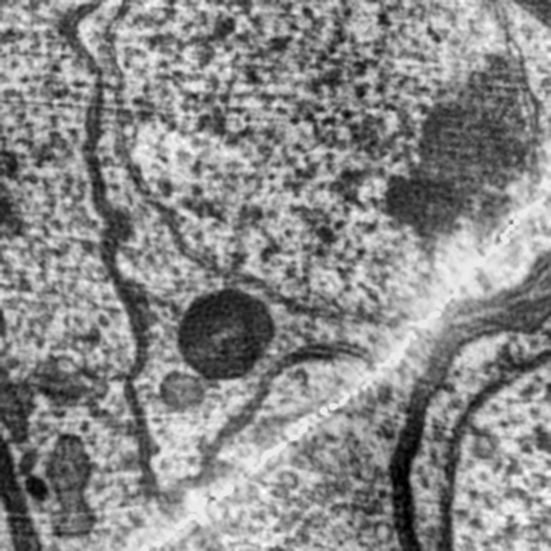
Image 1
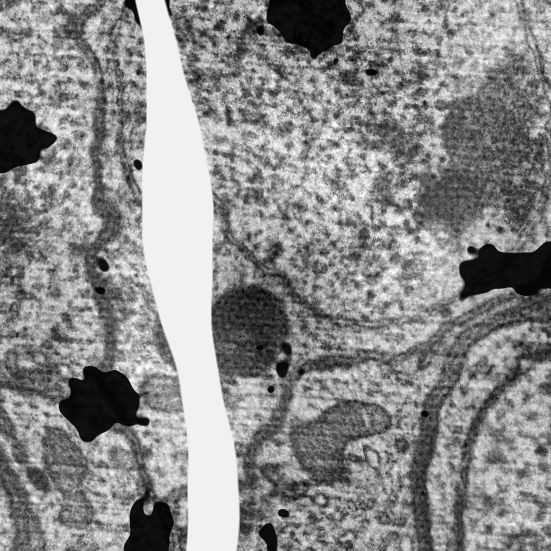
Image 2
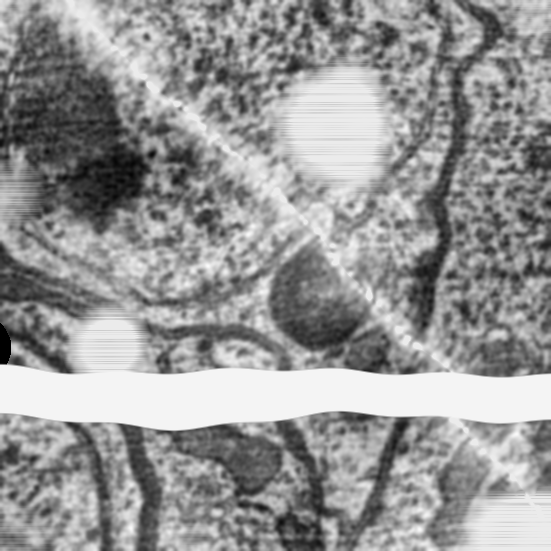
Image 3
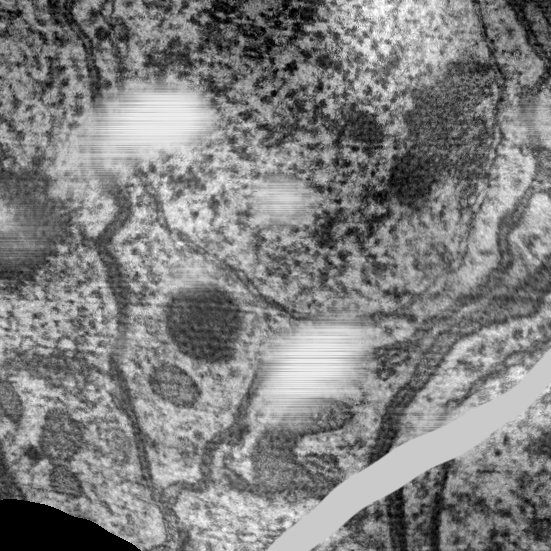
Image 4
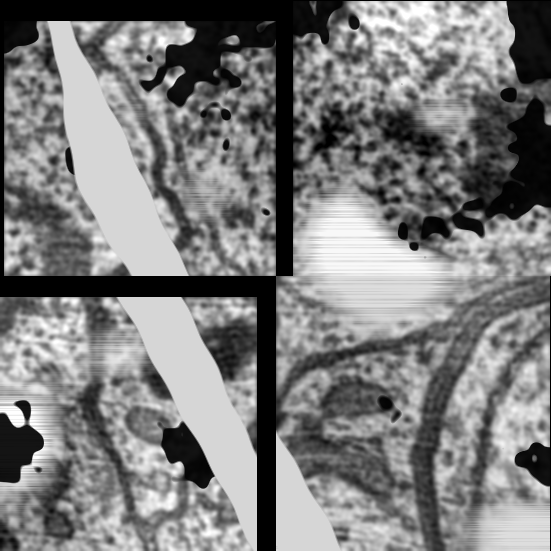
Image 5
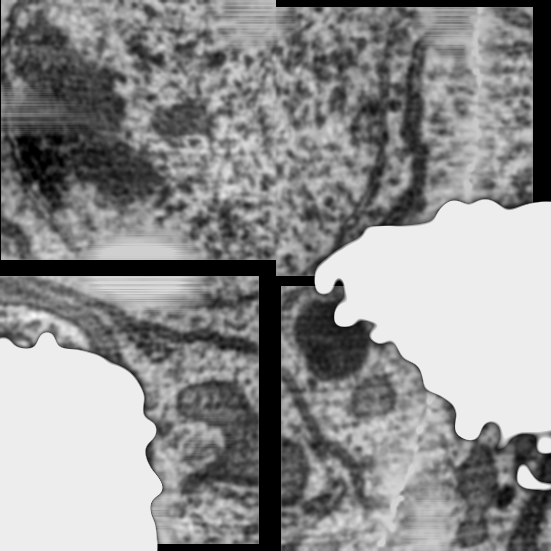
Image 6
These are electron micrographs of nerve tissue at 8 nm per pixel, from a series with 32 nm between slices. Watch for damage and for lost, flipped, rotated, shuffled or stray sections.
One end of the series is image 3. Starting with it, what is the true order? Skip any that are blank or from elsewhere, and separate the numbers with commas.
3, 1, 2, 6, 4, 5

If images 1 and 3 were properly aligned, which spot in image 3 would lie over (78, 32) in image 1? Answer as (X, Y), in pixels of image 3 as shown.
(482, 35)

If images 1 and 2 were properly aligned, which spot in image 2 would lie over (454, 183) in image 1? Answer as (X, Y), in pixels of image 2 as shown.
(479, 177)

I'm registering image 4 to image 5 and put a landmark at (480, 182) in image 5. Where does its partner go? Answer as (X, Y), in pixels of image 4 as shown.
(403, 173)

